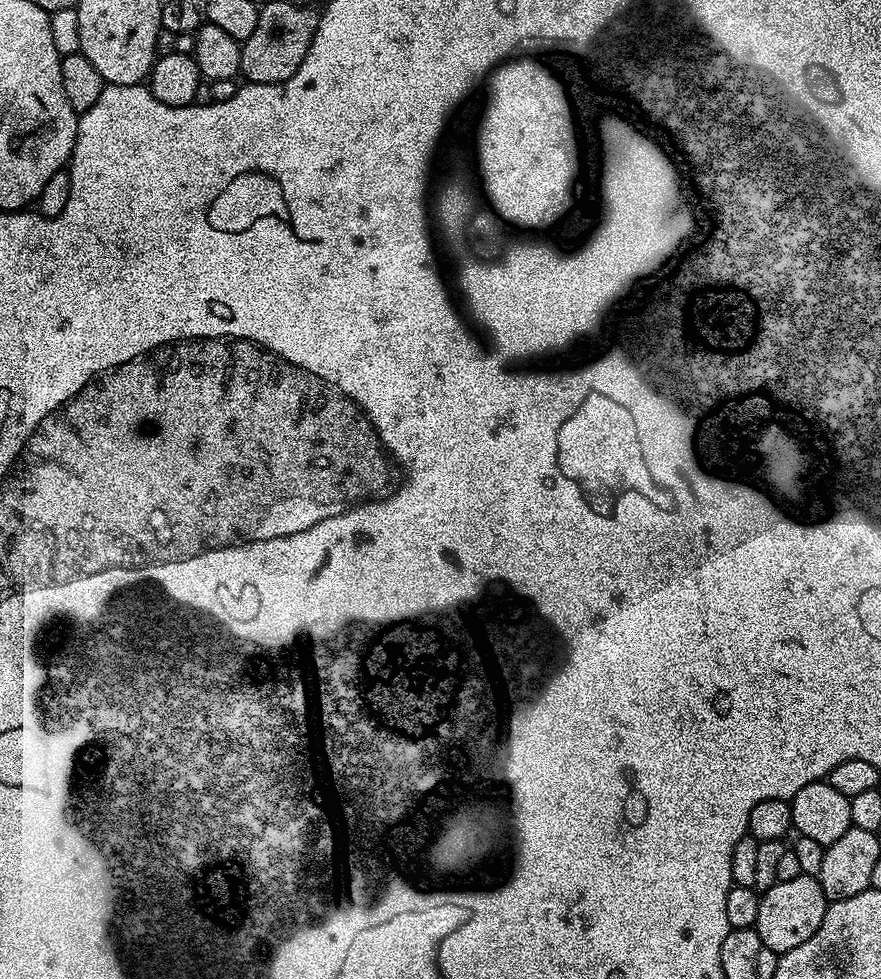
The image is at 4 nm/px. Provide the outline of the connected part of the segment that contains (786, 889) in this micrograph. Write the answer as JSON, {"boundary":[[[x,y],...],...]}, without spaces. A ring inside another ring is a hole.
{"boundary":[[[802,874],[798,878],[790,878],[790,882],[777,880],[774,886],[770,886],[762,893],[758,906],[758,922],[755,930],[760,935],[761,945],[767,951],[769,948],[770,951],[776,952],[775,954],[783,954],[794,950],[794,946],[802,946],[802,942],[806,942],[806,938],[810,938],[810,934],[814,934],[814,930],[818,930],[818,926],[822,926],[822,918],[826,918],[829,903],[819,879],[815,876]]]}

